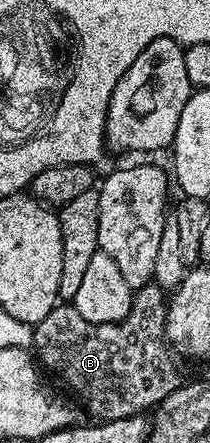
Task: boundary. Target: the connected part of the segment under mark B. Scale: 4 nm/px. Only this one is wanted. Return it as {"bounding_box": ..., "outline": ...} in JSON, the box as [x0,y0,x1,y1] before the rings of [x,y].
{"bounding_box":[32,283,184,422],"outline":[[[155,283],[144,285],[135,292],[132,307],[124,319],[99,325],[88,323],[88,319],[84,319],[84,315],[80,315],[73,304],[59,303],[52,311],[48,311],[48,315],[44,315],[44,319],[40,319],[38,325],[33,326],[32,349],[41,368],[51,369],[75,393],[73,396],[80,402],[81,408],[94,416],[91,418],[104,422],[145,414],[184,384],[184,376],[178,370],[179,362],[164,336],[166,305],[162,296],[164,290],[161,286]]]}

